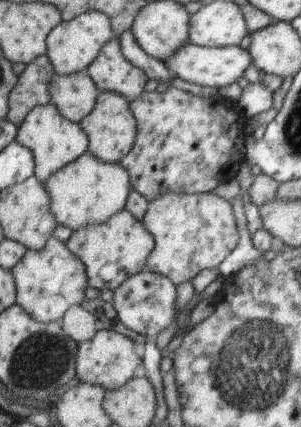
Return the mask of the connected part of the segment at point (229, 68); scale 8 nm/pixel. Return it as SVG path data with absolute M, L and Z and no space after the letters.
M186 43L170 58L162 62L170 70L172 77L200 84L200 86L210 87L215 91L221 86L236 82L244 74L244 70L250 64L253 64L253 57L249 55L247 49L241 48L240 45L231 47L203 47L194 43Z

